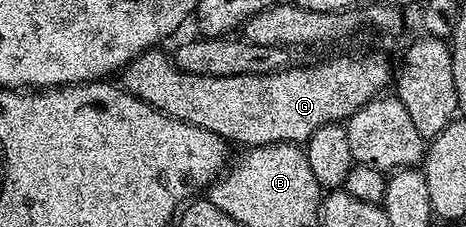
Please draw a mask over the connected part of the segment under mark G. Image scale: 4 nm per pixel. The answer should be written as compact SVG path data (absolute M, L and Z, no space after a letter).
M162 49L143 51L125 68L125 90L150 107L171 115L185 123L208 129L231 144L243 143L243 148L267 147L273 143L305 144L314 131L329 123L339 123L355 115L368 101L379 98L386 86L392 83L392 67L382 55L366 55L363 59L330 59L315 67L287 65L280 71L267 75L237 75L236 77L200 77L196 73L181 71L175 67L171 56Z

